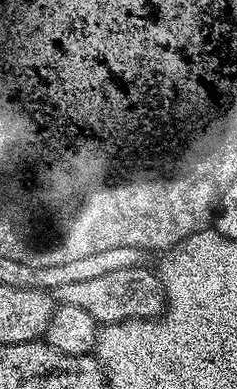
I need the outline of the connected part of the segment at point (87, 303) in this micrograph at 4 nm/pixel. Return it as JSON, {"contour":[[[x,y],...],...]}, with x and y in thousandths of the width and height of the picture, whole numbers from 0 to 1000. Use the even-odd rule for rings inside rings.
{"contour":[[[591,684],[506,692],[502,699],[418,710],[405,720],[342,720],[321,730],[257,733],[232,756],[262,784],[346,792],[426,833],[574,825],[586,815],[646,823],[692,805],[709,766],[675,712],[616,689]]]}

